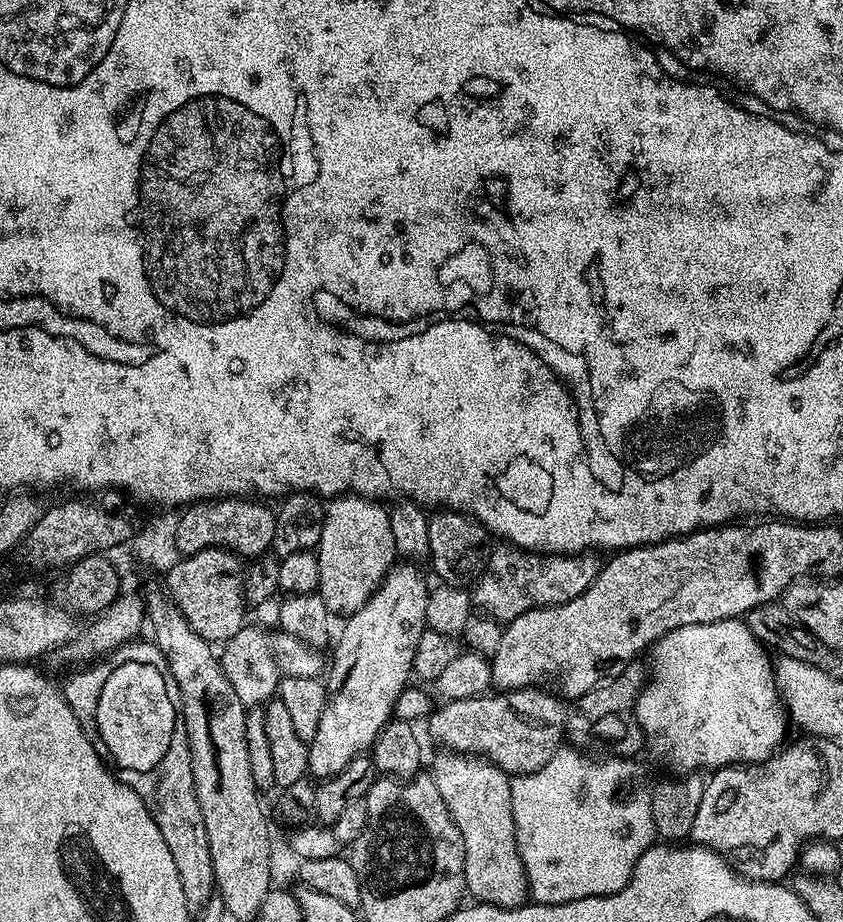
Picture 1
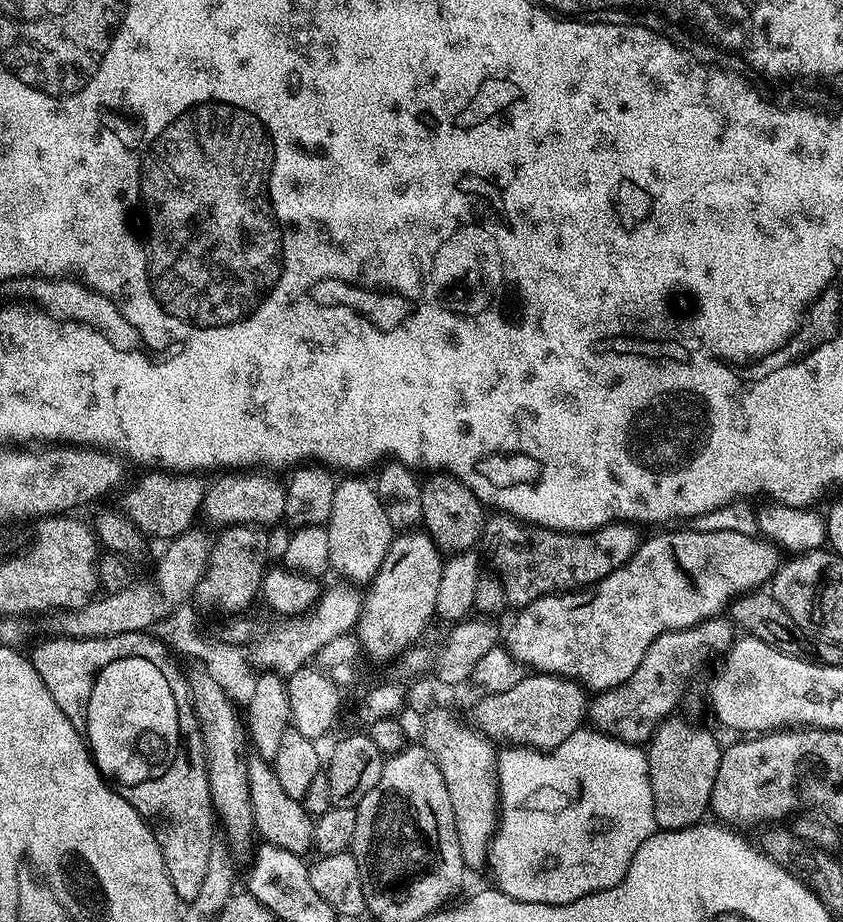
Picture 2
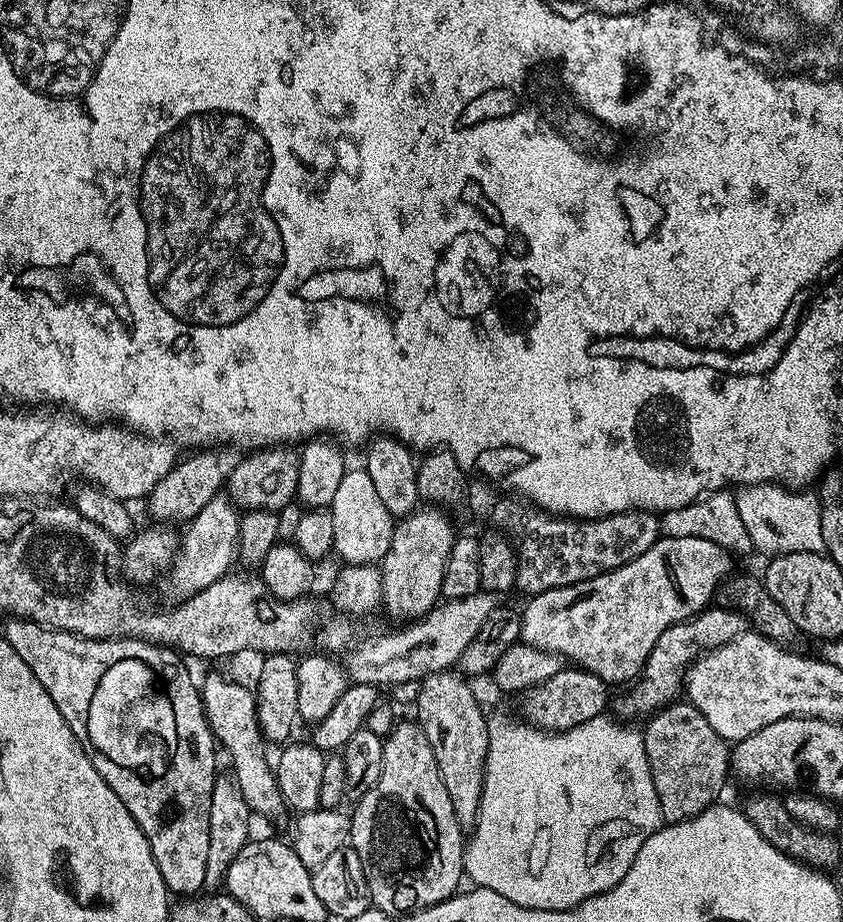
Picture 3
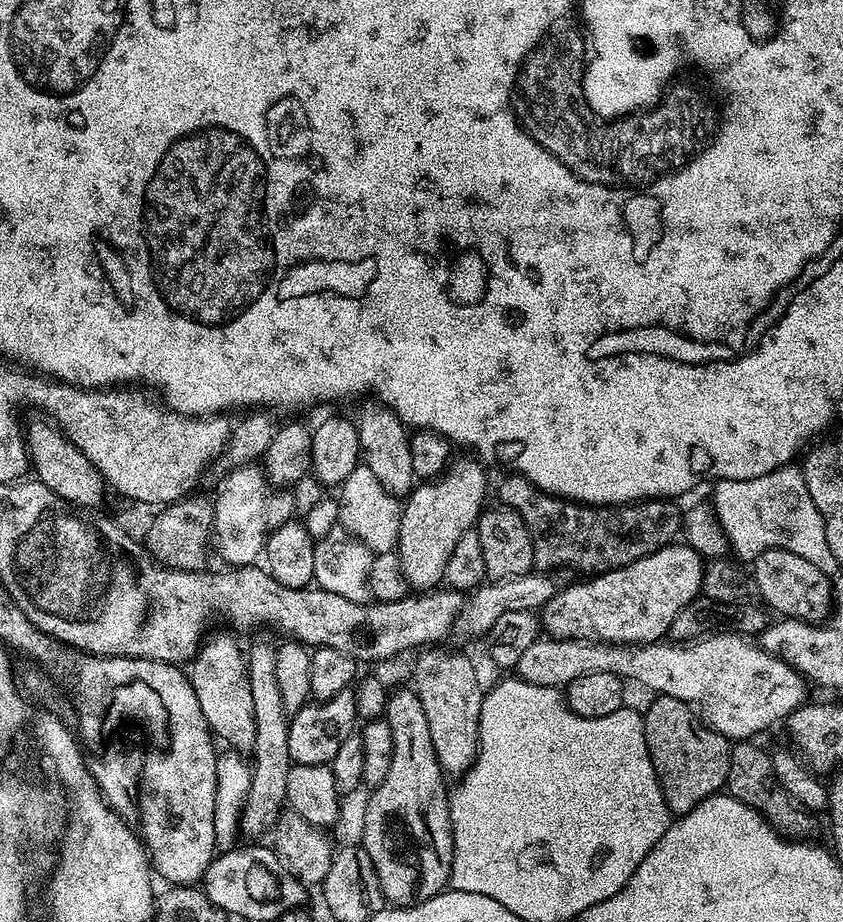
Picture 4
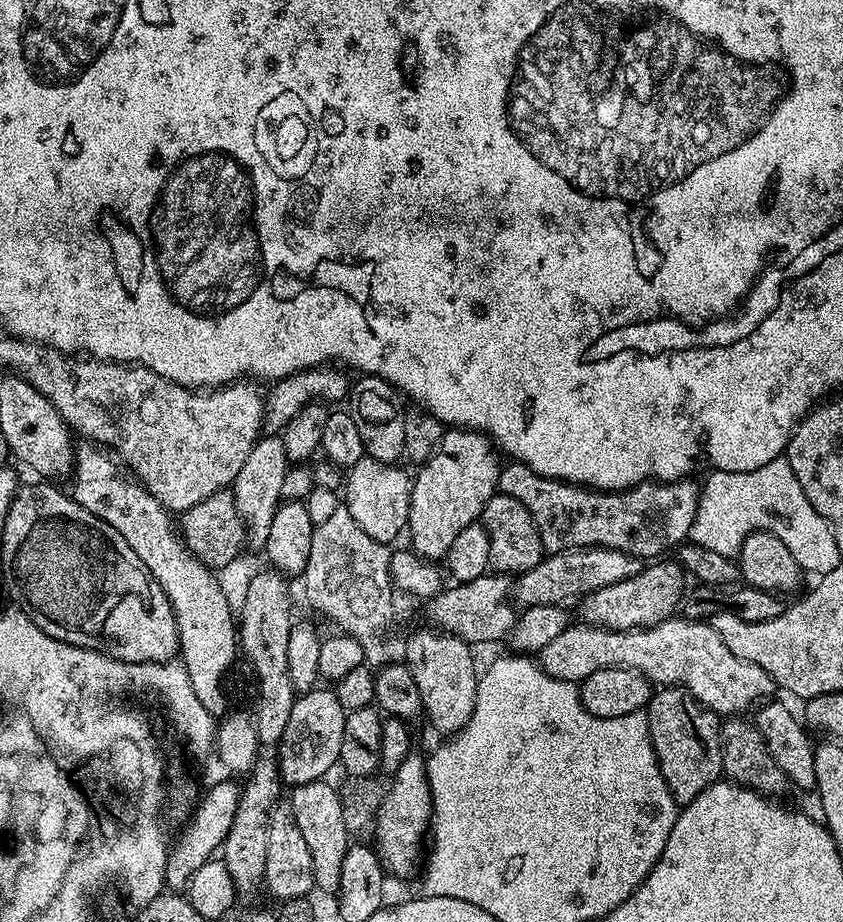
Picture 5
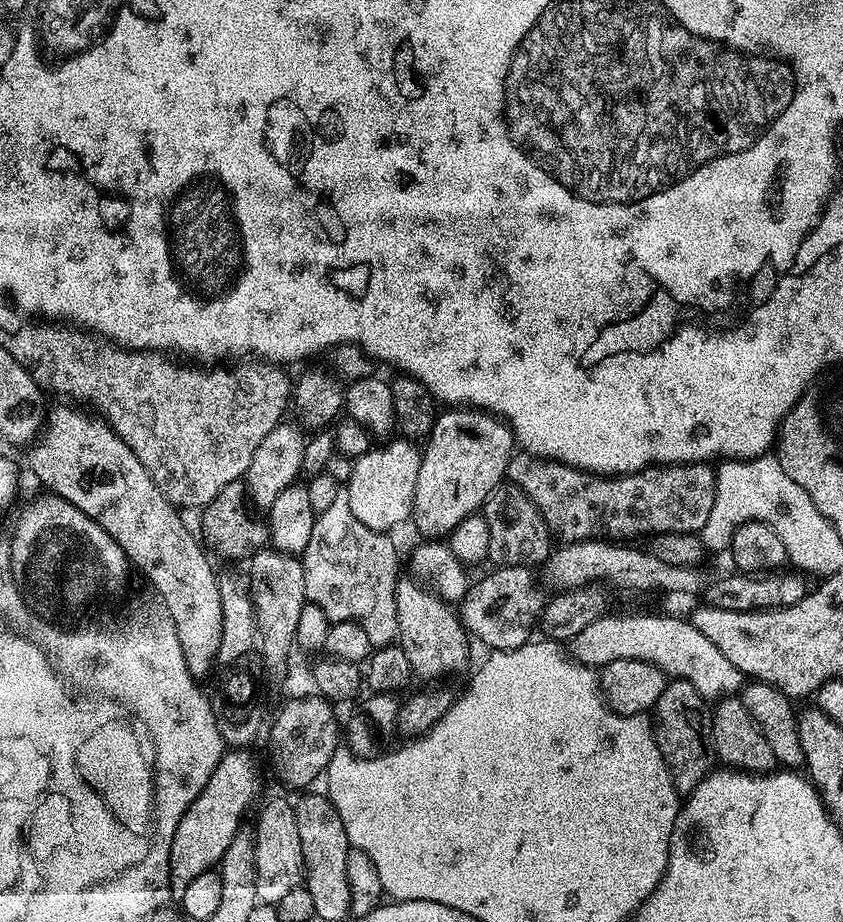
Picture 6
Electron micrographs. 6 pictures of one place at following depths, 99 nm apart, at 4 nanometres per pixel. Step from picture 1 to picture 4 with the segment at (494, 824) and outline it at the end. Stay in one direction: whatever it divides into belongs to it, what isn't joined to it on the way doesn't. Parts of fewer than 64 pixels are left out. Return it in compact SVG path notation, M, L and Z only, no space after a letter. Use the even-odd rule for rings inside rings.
M440 646L420 652L416 670L414 666L414 687L430 726L430 742L434 742L440 771L449 777L459 778L472 767L476 751L480 749L480 711L485 689L480 688L480 676L475 666L462 653L443 652L436 647Z

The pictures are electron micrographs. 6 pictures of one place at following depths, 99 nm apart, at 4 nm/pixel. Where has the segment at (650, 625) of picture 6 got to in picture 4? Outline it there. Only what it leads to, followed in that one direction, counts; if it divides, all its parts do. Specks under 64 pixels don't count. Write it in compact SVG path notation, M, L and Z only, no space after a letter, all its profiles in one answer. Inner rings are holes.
M716 632L713 636L704 634L687 642L657 642L635 646L609 646L595 640L541 638L523 651L514 672L519 679L543 688L563 689L582 674L614 674L628 682L637 680L642 687L649 688L652 694L678 698L695 710L703 723L728 737L729 741L747 741L749 738L756 738L759 732L766 731L771 724L776 724L779 720L780 723L787 721L791 712L800 707L805 699L805 681L785 660L773 656L760 647L759 643L752 641L751 644L747 635L732 632Z

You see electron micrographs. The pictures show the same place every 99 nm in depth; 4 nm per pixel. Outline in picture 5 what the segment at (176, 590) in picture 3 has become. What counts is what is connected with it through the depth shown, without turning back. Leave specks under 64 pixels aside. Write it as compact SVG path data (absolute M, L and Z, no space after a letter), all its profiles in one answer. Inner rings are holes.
M264 434L250 450L246 462L242 462L242 470L238 470L230 485L234 502L244 523L247 543L251 547L253 544L256 550L263 549L266 534L270 534L270 522L274 522L276 509L282 503L282 478L286 478L289 467L290 461L284 449L283 439L276 434Z

